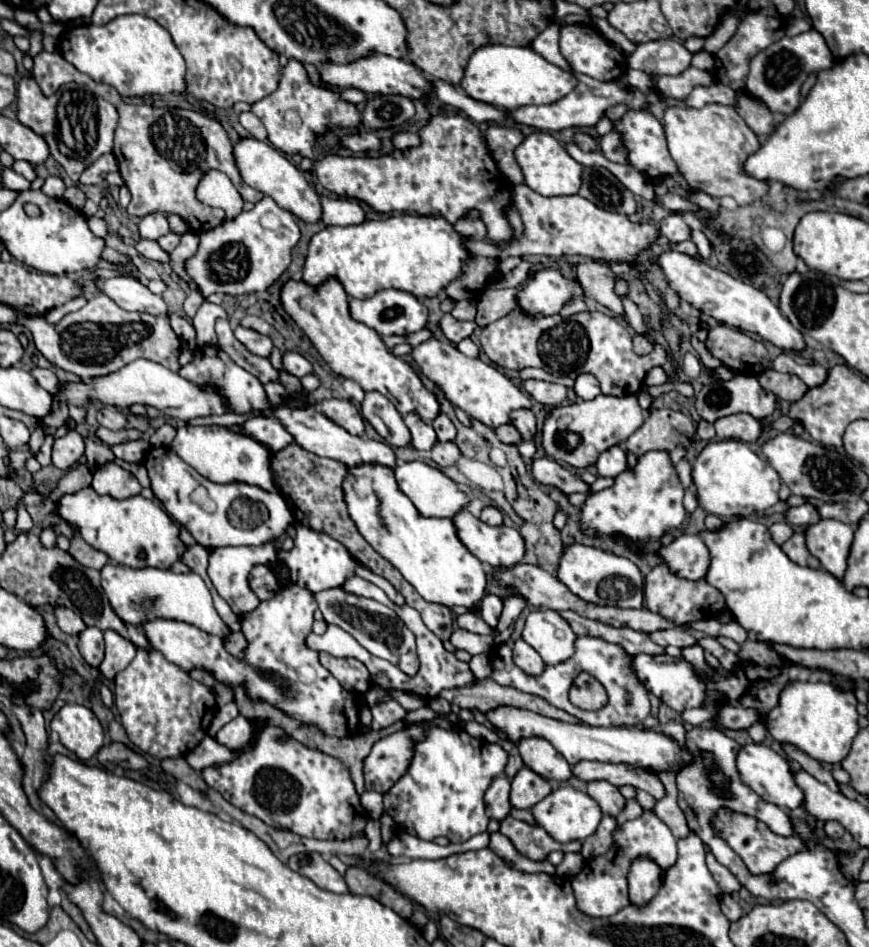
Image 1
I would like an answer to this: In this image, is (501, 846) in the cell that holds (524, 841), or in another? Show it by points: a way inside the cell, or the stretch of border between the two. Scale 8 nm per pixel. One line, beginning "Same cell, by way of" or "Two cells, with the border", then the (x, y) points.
Two cells, with the border (500, 832), (506, 835), (515, 846), (515, 849), (525, 857), (538, 862), (547, 860)

